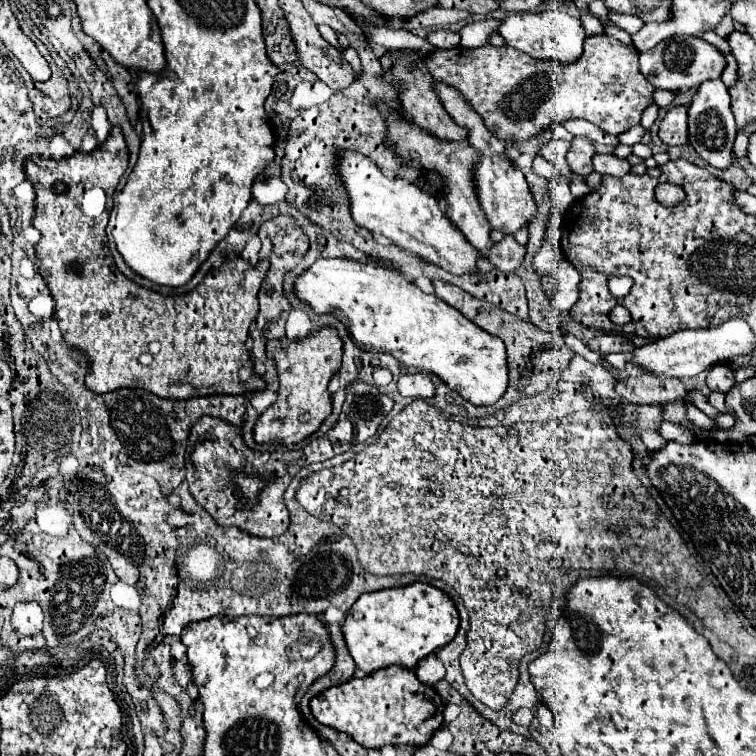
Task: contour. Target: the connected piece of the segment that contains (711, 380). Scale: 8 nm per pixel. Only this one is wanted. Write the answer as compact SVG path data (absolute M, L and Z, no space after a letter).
M714 366L706 376L706 386L712 392L726 394L734 386L734 372L726 366Z

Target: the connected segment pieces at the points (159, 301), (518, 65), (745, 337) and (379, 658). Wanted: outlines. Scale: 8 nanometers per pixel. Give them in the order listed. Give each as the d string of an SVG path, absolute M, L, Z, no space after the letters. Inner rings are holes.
M114 126L108 134L108 140L90 154L76 152L68 158L62 158L60 162L32 156L26 162L26 178L36 190L34 228L42 234L40 242L36 244L40 274L52 292L56 304L54 318L60 326L64 342L70 348L76 348L88 360L88 390L94 394L108 394L120 388L142 388L160 398L200 398L200 394L248 394L250 390L264 390L266 382L253 374L244 344L250 324L258 316L256 294L268 270L268 262L258 262L252 266L240 256L226 260L220 268L212 268L196 290L184 296L162 296L136 286L116 268L106 246L108 238L104 232L112 208L112 196L126 168L128 148L118 126ZM142 354L152 356L148 366L138 362Z
M606 34L588 36L584 40L584 54L572 64L560 64L556 60L536 60L510 46L496 48L492 44L478 50L468 50L462 46L456 46L452 50L436 50L422 56L420 64L424 64L438 82L460 90L466 102L482 116L484 126L504 142L530 140L544 132L548 126L566 122L570 118L584 118L596 124L606 134L618 136L628 128L640 124L642 112L652 102L654 92L654 86L638 70L638 52Z
M736 318L736 320L728 320L726 324L710 328L710 330L678 330L666 338L634 348L632 364L646 370L648 374L668 374L676 378L692 378L712 368L720 360L728 360L732 356L750 352L752 346L754 346L754 334L750 326L744 320Z
M414 582L400 588L362 594L348 612L342 634L356 666L370 674L394 664L416 668L418 660L452 642L458 624L458 610L446 592L432 584Z

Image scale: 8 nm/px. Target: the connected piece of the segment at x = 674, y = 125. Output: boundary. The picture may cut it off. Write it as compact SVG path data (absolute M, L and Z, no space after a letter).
M672 106L660 122L658 136L666 146L688 144L688 108L686 106Z

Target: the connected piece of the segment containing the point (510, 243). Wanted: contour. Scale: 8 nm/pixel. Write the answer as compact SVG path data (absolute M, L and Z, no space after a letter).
M506 236L504 240L500 240L498 244L492 246L492 250L488 252L488 260L492 262L494 268L498 268L504 274L512 274L520 268L522 260L524 260L524 246L520 246L514 236Z

